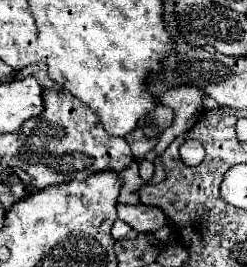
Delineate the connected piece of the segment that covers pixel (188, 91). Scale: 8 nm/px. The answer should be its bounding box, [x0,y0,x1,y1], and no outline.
[154,86,204,182]

